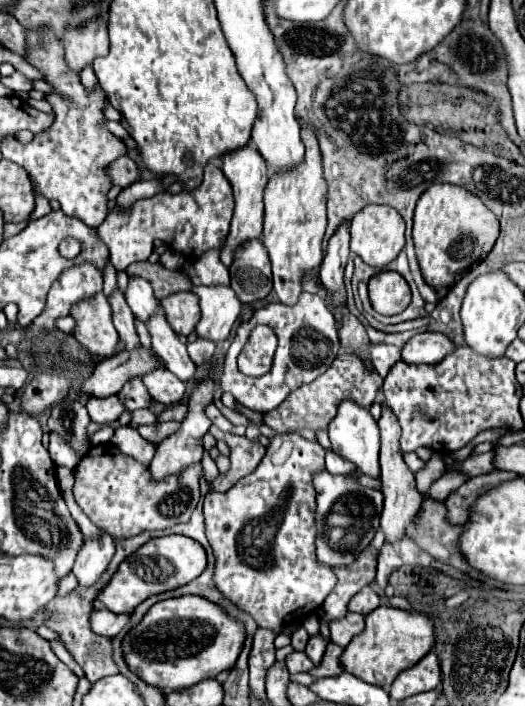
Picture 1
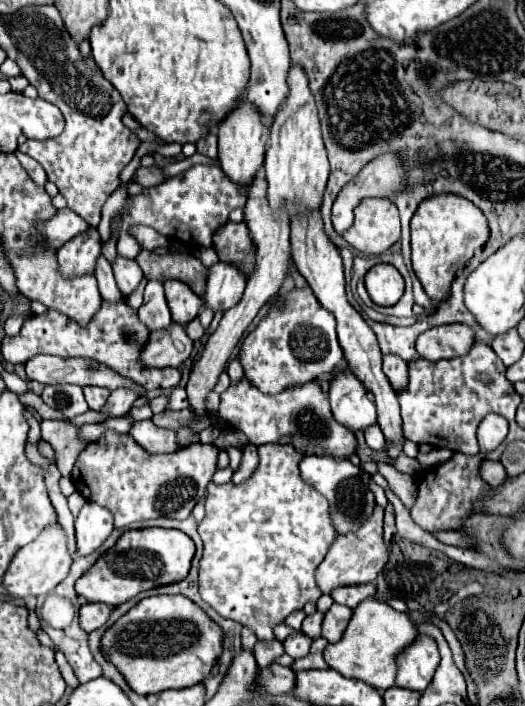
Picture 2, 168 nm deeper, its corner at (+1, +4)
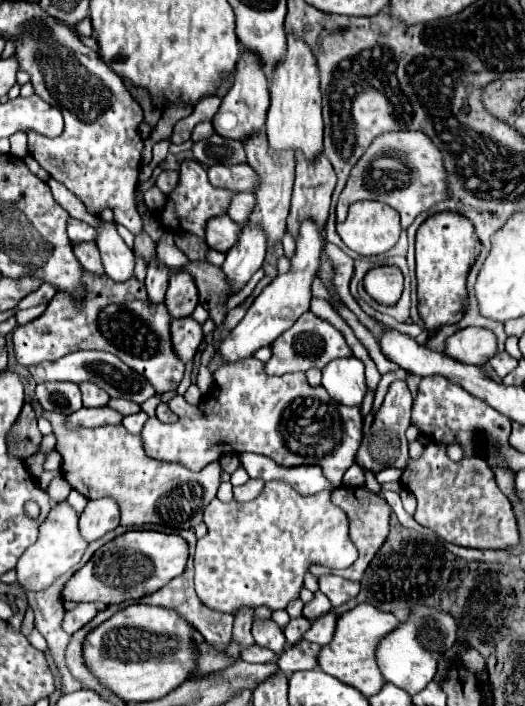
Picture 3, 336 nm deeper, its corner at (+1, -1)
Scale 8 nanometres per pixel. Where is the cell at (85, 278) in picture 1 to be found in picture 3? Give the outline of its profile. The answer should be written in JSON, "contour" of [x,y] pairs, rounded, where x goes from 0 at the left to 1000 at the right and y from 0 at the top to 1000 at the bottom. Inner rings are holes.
{"contour":[[[130,307],[130,333],[133,333],[133,341],[137,344],[149,344],[149,341],[179,341],[183,339],[183,324],[171,322],[160,313],[149,313],[141,307]]]}

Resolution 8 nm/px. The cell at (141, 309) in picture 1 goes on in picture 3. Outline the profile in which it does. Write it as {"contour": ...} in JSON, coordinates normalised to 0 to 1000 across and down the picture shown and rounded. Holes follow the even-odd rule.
{"contour":[[[190,313],[190,322],[183,324],[183,347],[206,392],[217,398],[240,398],[255,390],[255,358],[225,333],[217,313]]]}

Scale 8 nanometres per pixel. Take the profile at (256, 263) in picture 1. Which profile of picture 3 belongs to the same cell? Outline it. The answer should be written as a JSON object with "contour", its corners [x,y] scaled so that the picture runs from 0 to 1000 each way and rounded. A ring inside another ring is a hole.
{"contour":[[[434,305],[404,307],[389,322],[389,339],[400,353],[430,358],[453,339],[457,319],[446,316]]]}

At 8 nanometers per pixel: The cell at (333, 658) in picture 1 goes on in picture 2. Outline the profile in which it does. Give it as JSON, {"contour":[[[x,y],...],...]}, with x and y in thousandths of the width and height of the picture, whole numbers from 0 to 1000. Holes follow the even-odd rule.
{"contour":[[[606,904],[602,909],[594,909],[594,918],[590,918],[590,926],[583,932],[571,932],[571,935],[560,935],[560,943],[556,949],[621,949],[625,941],[617,935],[617,918],[625,915],[625,907],[617,904]]]}

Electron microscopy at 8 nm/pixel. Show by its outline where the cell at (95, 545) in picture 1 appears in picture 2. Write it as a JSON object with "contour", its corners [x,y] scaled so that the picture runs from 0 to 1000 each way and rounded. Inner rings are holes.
{"contour":[[[164,711],[145,734],[145,776],[149,788],[168,788],[187,779],[213,756],[213,728],[179,711]]]}

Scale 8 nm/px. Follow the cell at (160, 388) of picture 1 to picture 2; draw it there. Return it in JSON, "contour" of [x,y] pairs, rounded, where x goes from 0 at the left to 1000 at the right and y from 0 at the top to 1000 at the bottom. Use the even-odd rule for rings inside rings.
{"contour":[[[240,425],[229,428],[229,433],[213,433],[213,428],[198,428],[198,433],[190,436],[190,445],[183,445],[168,467],[145,462],[145,456],[137,456],[130,448],[107,439],[91,439],[80,448],[50,450],[34,476],[27,479],[11,476],[4,482],[4,504],[11,513],[23,513],[23,516],[46,516],[69,501],[103,501],[114,507],[168,507],[213,521],[236,535],[251,535],[278,555],[290,555],[290,552],[324,555],[343,541],[343,524],[335,521],[274,524],[274,518],[267,518],[263,501],[267,501],[267,490],[274,490],[278,482],[282,482],[282,465],[259,450],[259,442],[240,431]]]}

